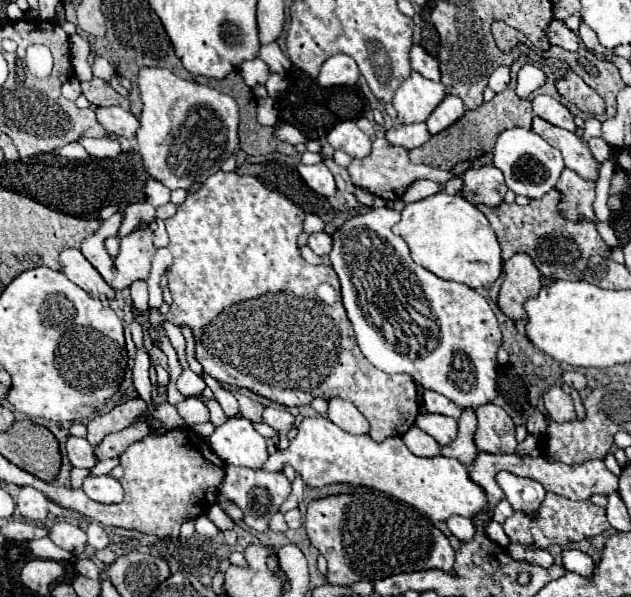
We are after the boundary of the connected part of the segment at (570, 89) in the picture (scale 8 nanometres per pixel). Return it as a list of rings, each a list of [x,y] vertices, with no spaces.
[[[568,70],[566,78],[556,82],[556,88],[558,88],[562,98],[572,102],[578,110],[582,110],[586,114],[594,114],[596,116],[596,114],[604,114],[606,112],[606,106],[604,106],[604,100],[600,98],[600,94],[594,88],[590,88],[572,70]]]

